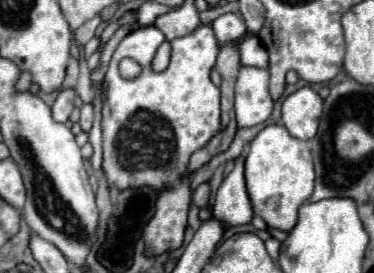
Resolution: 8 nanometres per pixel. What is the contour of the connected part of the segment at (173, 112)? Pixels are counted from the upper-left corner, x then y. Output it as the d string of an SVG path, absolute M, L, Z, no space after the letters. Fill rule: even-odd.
M209 25L197 27L197 31L177 37L171 41L171 63L163 73L155 73L151 69L151 59L157 51L157 47L165 41L165 35L157 27L139 27L137 31L131 31L115 49L105 79L103 79L103 171L107 177L107 185L125 191L129 187L173 187L173 191L161 191L161 199L157 199L155 215L149 219L143 231L145 241L145 257L155 257L173 249L179 249L183 245L183 235L187 227L187 213L191 205L191 185L189 179L181 179L185 175L185 163L189 163L189 155L193 151L205 147L217 131L221 131L221 109L219 109L219 87L211 83L211 69L217 59L219 41L213 35L213 29ZM121 59L133 59L141 65L141 75L135 79L125 79L119 75L119 61Z

